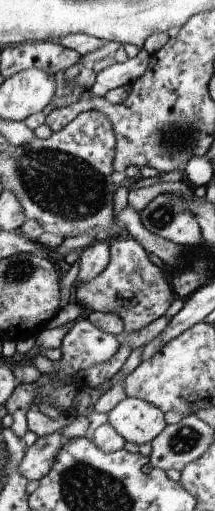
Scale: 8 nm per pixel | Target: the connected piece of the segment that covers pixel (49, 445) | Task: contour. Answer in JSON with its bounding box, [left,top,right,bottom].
[17,432,69,481]

